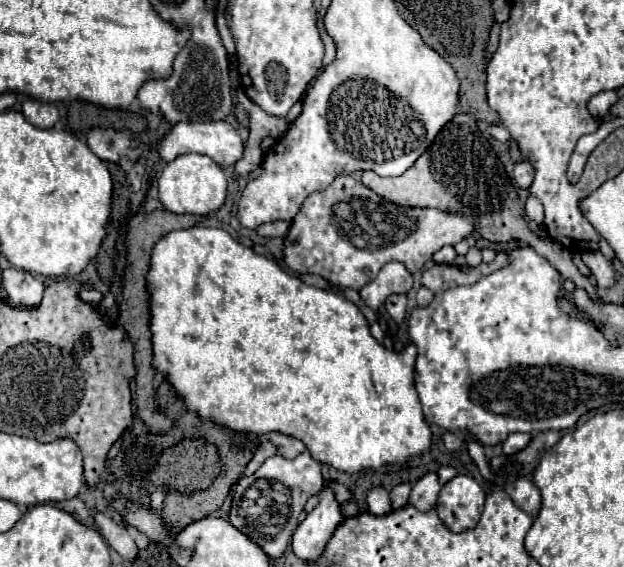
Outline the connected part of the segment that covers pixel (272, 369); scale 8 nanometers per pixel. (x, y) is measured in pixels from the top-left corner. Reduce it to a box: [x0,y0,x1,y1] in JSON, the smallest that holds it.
[147,227,431,473]

